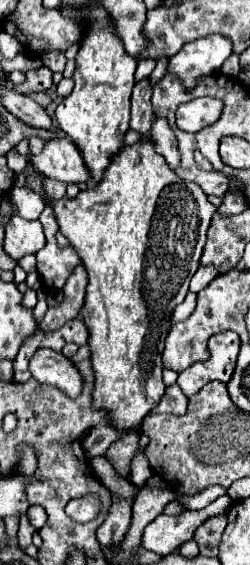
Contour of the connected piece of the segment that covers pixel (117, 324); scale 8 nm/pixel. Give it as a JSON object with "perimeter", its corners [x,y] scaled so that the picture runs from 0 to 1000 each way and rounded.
{"perimeter":[[[568,241],[544,255],[488,262],[416,301],[408,319],[312,350],[224,354],[208,361],[240,411],[312,442],[328,467],[352,478],[344,535],[328,545],[336,570],[360,584],[368,648],[384,662],[376,719],[440,729],[448,750],[472,761],[552,754],[568,740],[640,712],[664,683],[648,657],[656,598],[680,581],[680,552],[752,520],[752,499],[792,478],[840,386],[872,372],[832,358],[816,336],[704,312],[664,283],[608,258],[600,241]]]}

